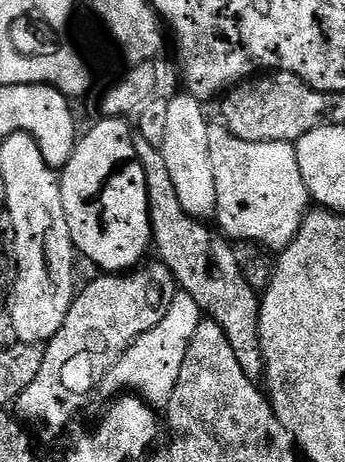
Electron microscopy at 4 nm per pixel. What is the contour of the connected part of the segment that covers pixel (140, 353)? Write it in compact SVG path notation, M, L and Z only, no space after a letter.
M177 296L162 324L158 324L158 328L150 328L146 336L138 336L115 368L108 371L106 383L109 388L120 390L116 392L131 392L153 408L167 407L170 396L174 396L174 384L178 384L178 372L182 372L182 360L186 360L188 345L194 332L198 332L201 321L202 312L198 304L194 304L190 297Z

